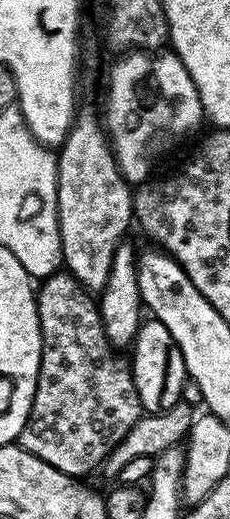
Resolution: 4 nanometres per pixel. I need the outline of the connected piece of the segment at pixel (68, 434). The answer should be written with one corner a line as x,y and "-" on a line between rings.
65,270
47,276
37,289
38,317
42,327
42,357
38,371
38,385
32,410
20,437
24,450
36,454
48,466
56,466
64,474
86,478
90,471
101,469
106,456
144,414
136,394
131,365
118,360
119,353
110,347
104,334
102,315
98,312
95,297
82,287
82,283

